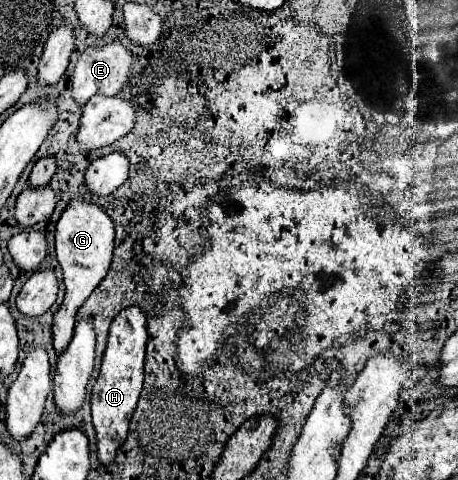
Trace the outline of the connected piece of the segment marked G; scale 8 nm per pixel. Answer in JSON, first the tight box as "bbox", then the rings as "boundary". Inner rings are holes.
{"bbox":[52,198,116,354],"boundary":[[[72,198],[68,208],[60,214],[56,222],[56,256],[62,266],[64,284],[66,284],[66,298],[58,314],[54,316],[54,324],[52,324],[54,348],[58,354],[68,346],[68,340],[72,338],[76,310],[84,304],[84,300],[92,294],[92,290],[108,274],[112,252],[114,252],[114,234],[116,230],[114,230],[112,218],[104,212],[104,208],[96,206],[92,200]]]}

